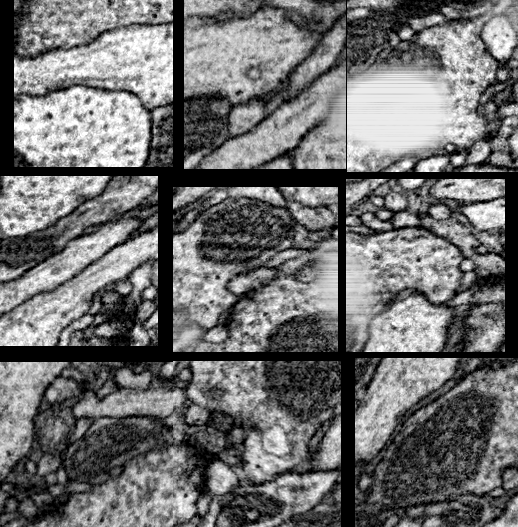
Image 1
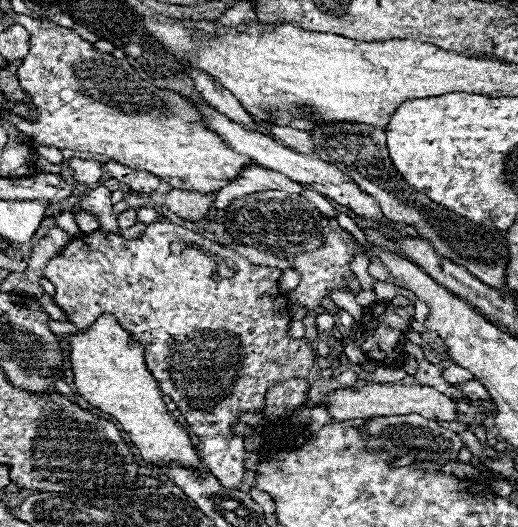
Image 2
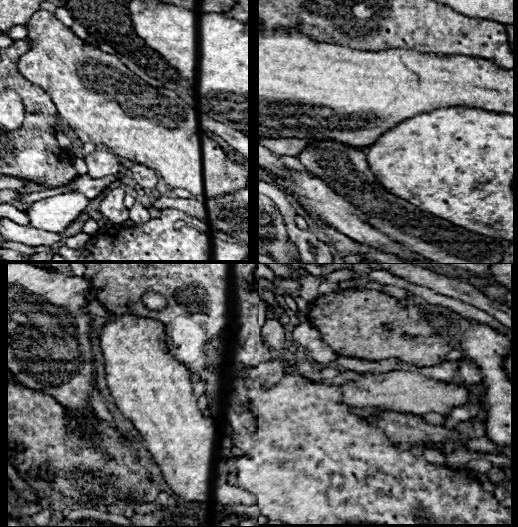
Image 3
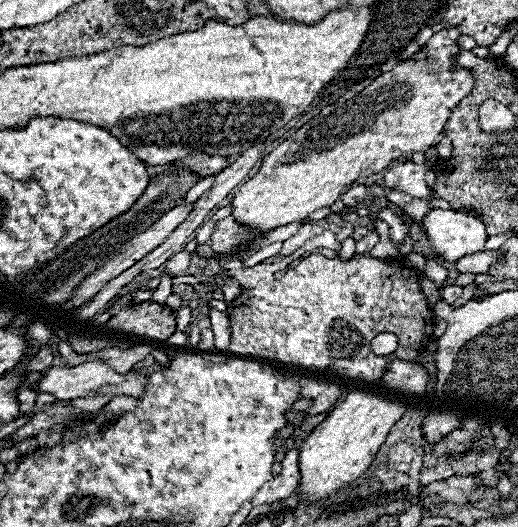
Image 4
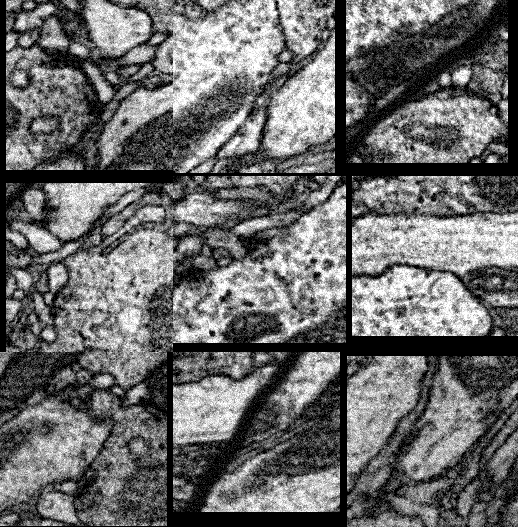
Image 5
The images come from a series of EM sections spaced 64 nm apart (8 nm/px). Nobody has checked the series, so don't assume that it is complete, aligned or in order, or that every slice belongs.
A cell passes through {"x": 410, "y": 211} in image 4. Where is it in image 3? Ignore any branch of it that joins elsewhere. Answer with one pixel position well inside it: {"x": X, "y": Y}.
{"x": 86, "y": 186}

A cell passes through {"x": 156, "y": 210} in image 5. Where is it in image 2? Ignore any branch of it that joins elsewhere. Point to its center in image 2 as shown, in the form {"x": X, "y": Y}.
{"x": 219, "y": 348}

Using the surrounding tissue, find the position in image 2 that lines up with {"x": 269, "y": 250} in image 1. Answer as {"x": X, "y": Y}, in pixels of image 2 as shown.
{"x": 248, "y": 242}

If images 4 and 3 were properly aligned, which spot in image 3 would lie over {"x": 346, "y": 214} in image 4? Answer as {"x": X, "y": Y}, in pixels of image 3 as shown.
{"x": 156, "y": 193}

